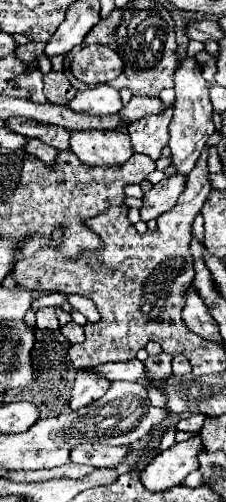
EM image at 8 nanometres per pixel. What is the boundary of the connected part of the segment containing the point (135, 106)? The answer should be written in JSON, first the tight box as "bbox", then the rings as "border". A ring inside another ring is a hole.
{"bbox":[119,96,171,122],"border":[[[133,96],[129,104],[123,106],[123,110],[119,112],[123,118],[127,118],[129,122],[145,118],[149,114],[161,114],[165,108],[169,108],[171,104],[163,104],[159,98],[145,98],[145,96]]]}

